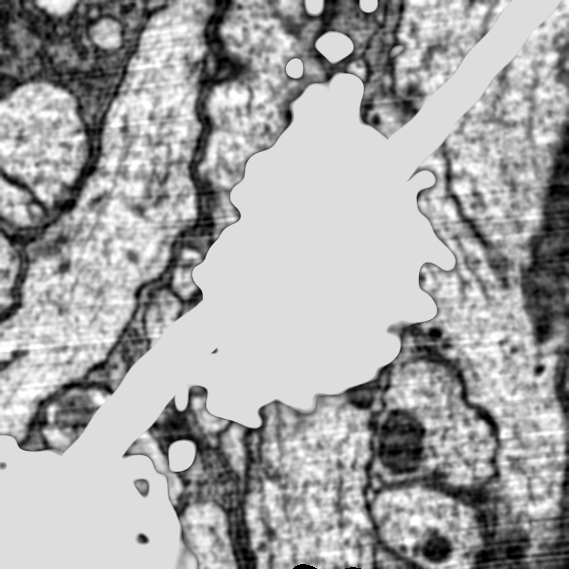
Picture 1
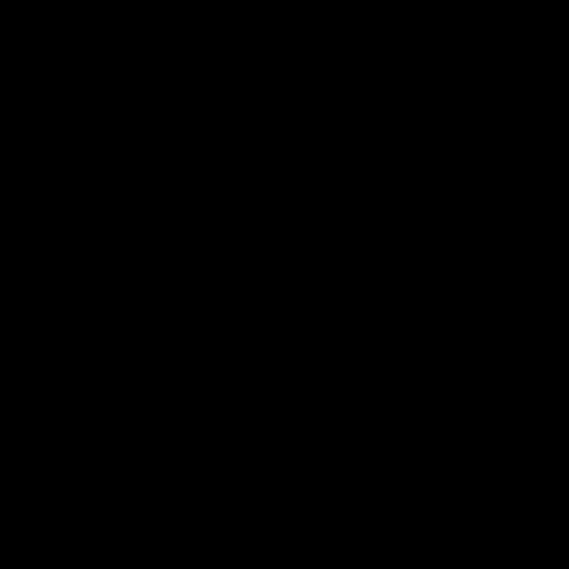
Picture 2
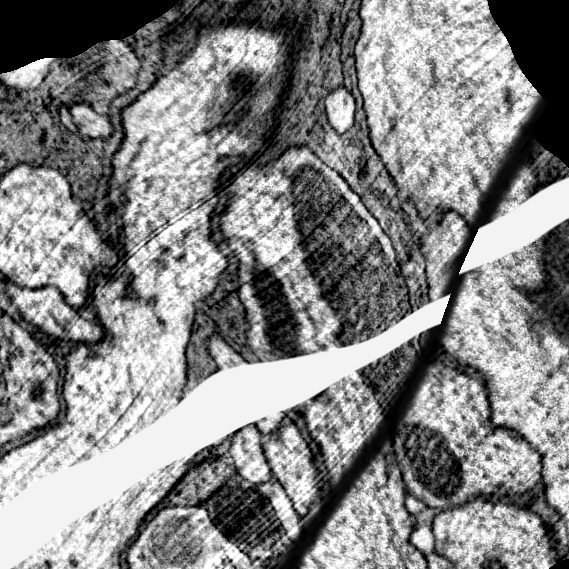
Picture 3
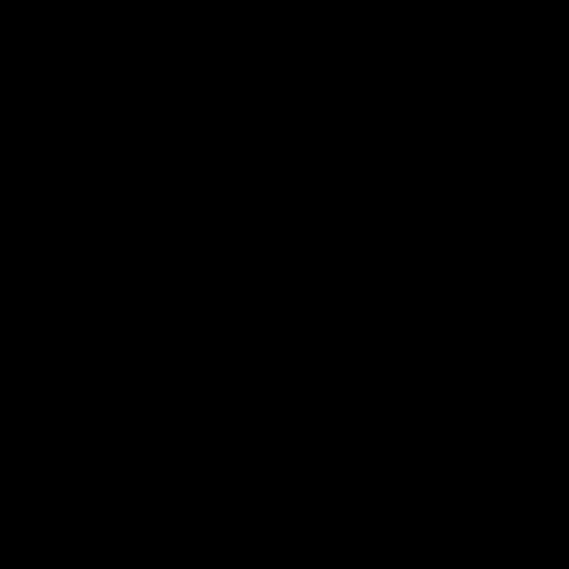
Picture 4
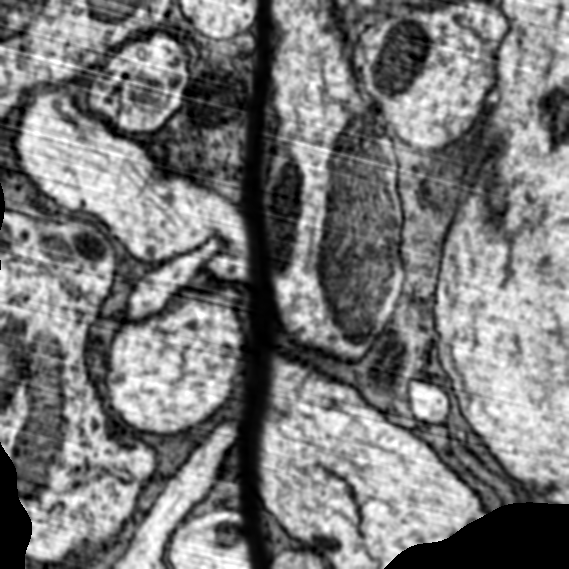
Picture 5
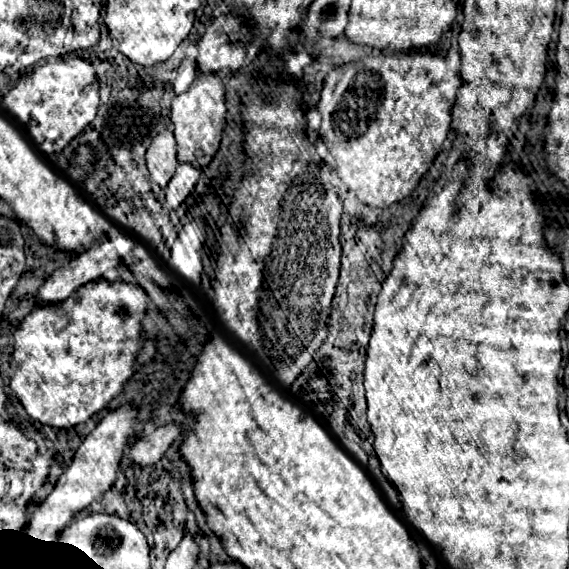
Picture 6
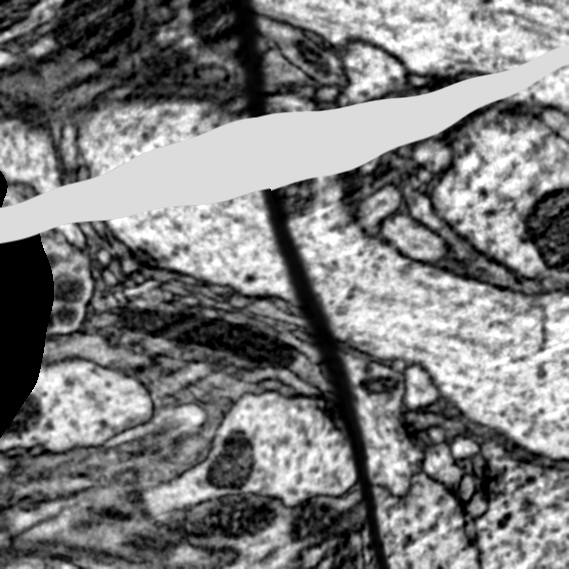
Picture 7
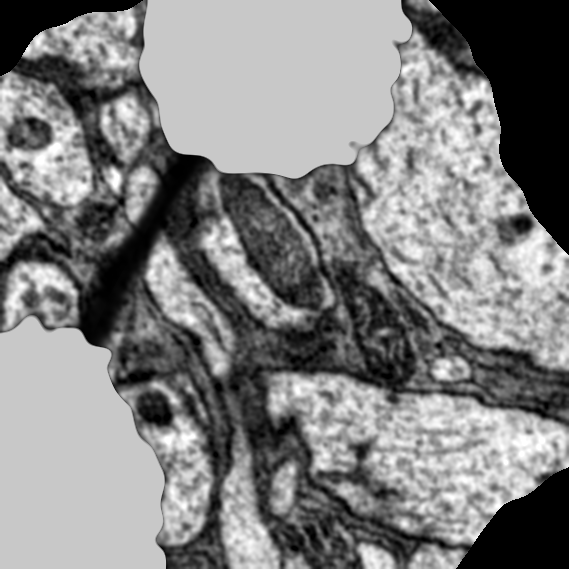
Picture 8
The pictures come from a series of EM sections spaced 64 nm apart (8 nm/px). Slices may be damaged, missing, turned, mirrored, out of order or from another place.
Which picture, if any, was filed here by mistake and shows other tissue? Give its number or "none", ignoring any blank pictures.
7

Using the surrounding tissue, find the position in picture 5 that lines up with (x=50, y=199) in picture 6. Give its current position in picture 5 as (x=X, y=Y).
(x=132, y=207)

